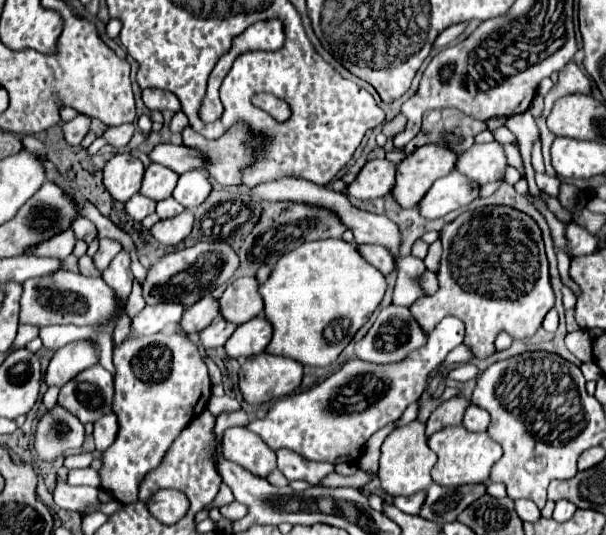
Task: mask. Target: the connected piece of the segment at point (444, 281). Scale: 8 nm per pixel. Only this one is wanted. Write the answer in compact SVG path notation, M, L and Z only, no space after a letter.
M487 205L473 211L467 209L443 227L441 241L443 255L437 271L439 291L435 295L423 295L417 303L413 303L413 307L409 307L425 333L431 333L447 315L459 317L467 329L465 345L473 349L477 359L483 359L495 351L493 341L501 331L507 331L513 339L527 339L541 329L547 311L555 305L555 293L549 279L549 263L545 257L541 229L535 219L507 205Z

